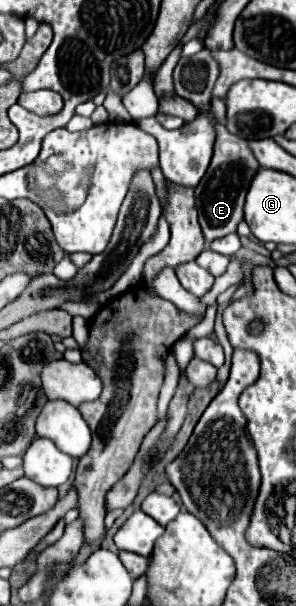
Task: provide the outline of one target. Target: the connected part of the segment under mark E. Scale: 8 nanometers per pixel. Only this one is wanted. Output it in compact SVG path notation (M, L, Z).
M216 124L216 142L214 142L214 156L208 166L206 176L200 180L196 188L196 206L200 214L202 234L206 244L236 232L238 224L244 220L244 200L250 188L252 178L260 170L260 164L250 150L248 142L240 136L234 136L226 130L226 126Z

